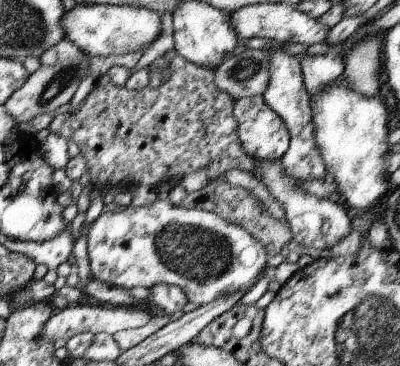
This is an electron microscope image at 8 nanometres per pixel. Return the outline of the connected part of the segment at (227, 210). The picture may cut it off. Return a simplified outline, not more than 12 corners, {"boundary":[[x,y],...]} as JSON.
{"boundary":[[225,178],[187,194],[181,208],[245,228],[275,256],[289,244],[287,222],[273,220],[253,194]]}

